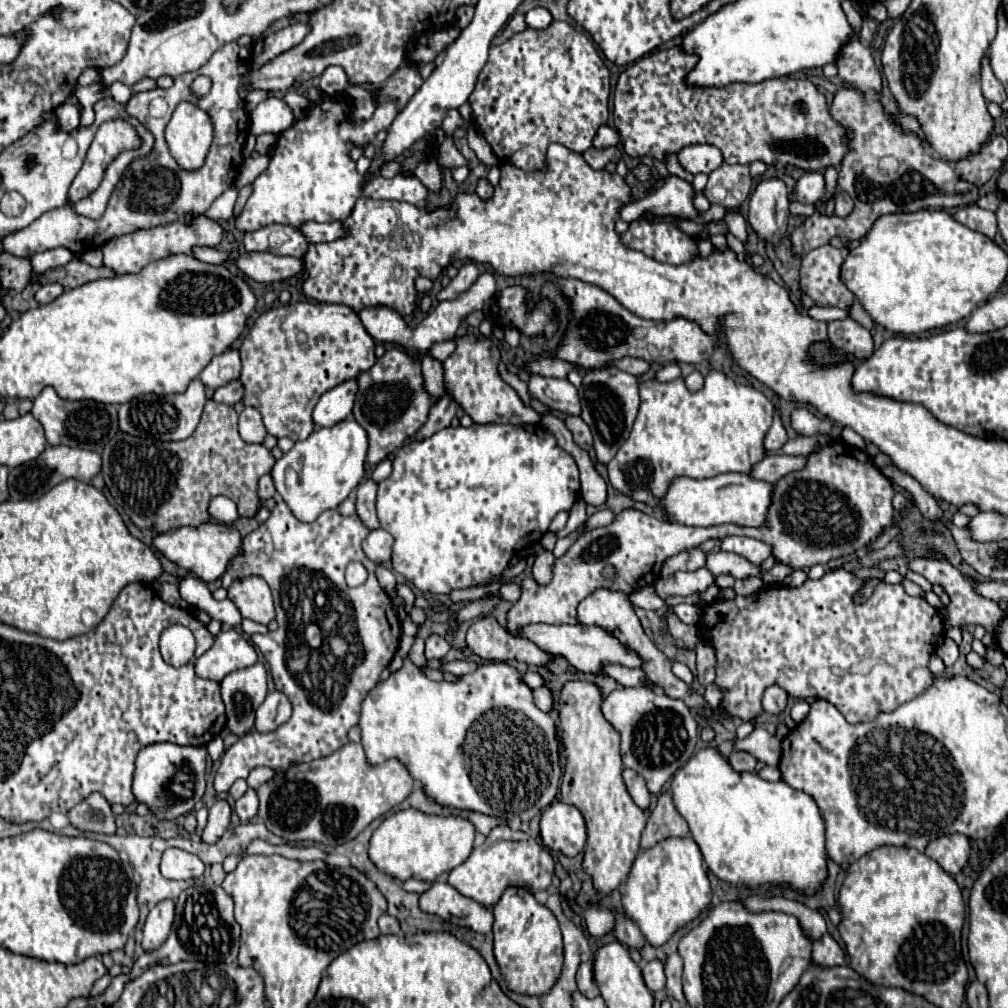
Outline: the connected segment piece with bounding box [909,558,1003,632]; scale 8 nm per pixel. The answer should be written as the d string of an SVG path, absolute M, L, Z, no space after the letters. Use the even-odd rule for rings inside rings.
M913 558L909 560L909 568L921 576L925 576L931 584L939 584L941 588L945 588L945 592L949 594L950 603L946 606L948 615L945 620L946 627L962 627L969 624L979 624L985 630L993 632L995 624L999 624L999 620L1003 618L1003 610L989 598L981 596L975 590L975 584L957 568L953 568L949 562L941 562L941 560L931 560L931 558Z

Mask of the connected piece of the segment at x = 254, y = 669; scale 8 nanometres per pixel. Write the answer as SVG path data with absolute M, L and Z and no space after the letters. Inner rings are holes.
M261 662L235 670L221 682L221 694L227 708L227 726L243 736L253 728L255 710L267 696L267 672Z

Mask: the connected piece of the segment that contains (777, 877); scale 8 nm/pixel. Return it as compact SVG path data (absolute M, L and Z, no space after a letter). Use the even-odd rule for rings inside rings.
M705 746L675 772L671 780L671 794L679 814L689 824L691 836L699 844L707 868L717 878L731 884L749 886L773 886L785 882L797 890L803 890L805 894L819 890L827 876L825 824L815 800L805 792L793 790L783 780L769 782L755 772L735 772L729 760L717 748Z

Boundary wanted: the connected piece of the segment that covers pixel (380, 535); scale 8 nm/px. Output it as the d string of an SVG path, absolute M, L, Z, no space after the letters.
M383 528L371 530L369 536L363 540L365 554L377 564L383 564L391 558L391 546L393 546L393 536Z

